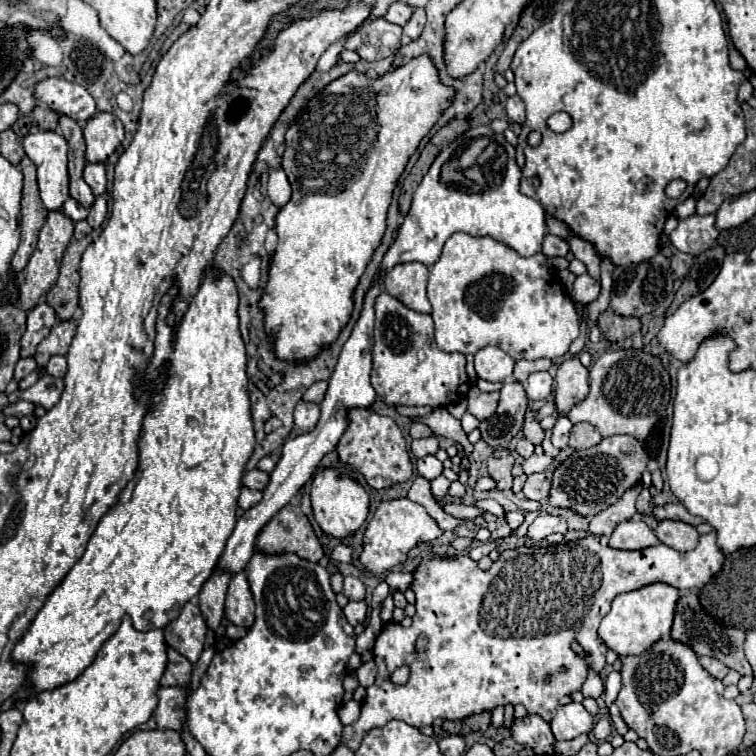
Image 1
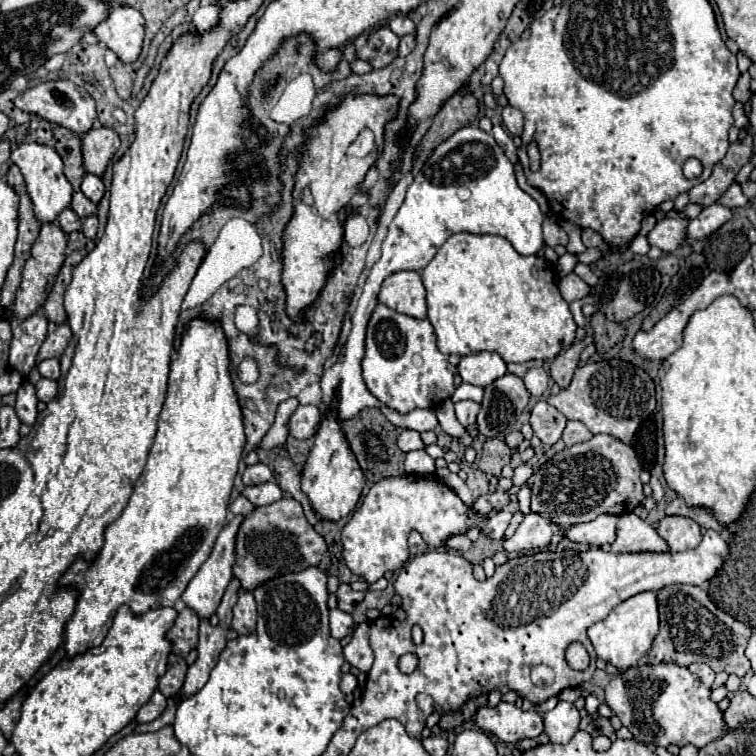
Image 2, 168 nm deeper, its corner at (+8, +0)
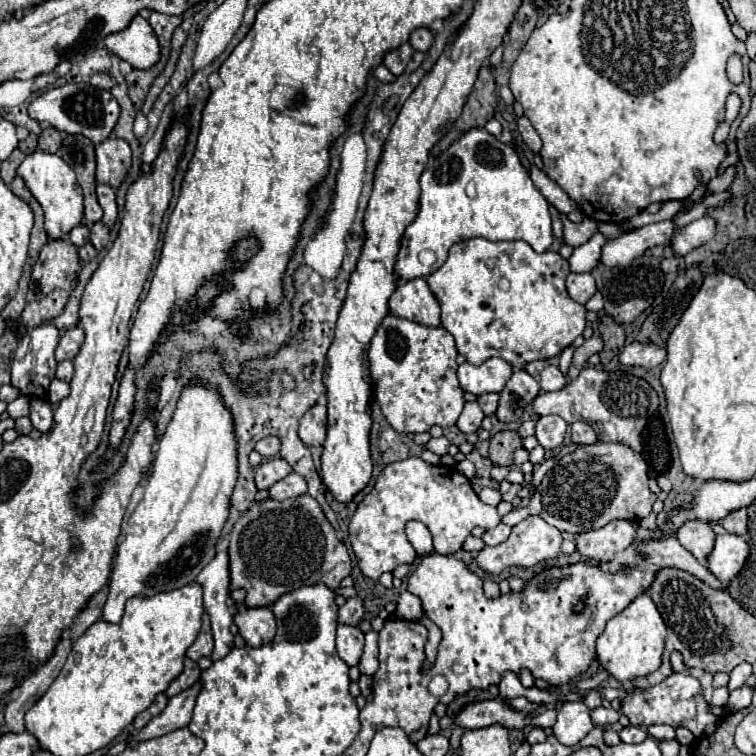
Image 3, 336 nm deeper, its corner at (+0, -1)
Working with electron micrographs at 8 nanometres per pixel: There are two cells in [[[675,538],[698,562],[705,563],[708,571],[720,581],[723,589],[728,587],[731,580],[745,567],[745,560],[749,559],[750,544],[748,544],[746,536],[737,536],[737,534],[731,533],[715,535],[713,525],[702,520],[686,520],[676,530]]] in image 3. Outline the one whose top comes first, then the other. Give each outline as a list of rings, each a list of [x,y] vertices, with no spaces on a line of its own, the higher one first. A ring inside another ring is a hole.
[[[686,520],[676,530],[675,538],[700,563],[705,563],[706,557],[714,549],[715,532],[713,525],[702,520]]]
[[[731,533],[715,535],[714,549],[706,557],[705,565],[720,581],[723,589],[745,567],[745,560],[749,559],[749,547],[746,536]]]

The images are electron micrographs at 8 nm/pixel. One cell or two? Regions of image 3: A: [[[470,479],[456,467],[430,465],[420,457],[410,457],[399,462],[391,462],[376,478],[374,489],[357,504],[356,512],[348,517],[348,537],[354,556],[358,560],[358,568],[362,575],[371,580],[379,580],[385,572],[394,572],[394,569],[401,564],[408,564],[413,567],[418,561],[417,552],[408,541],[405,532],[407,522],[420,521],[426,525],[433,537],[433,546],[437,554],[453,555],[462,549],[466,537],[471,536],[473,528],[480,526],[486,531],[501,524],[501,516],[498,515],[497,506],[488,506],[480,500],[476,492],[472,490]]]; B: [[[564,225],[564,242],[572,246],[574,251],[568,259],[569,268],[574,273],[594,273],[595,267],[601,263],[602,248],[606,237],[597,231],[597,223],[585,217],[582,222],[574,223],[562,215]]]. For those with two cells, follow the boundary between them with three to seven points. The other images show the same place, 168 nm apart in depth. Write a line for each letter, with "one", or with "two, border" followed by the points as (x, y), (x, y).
A: one
B: two, border (596, 230), (584, 243), (574, 249)

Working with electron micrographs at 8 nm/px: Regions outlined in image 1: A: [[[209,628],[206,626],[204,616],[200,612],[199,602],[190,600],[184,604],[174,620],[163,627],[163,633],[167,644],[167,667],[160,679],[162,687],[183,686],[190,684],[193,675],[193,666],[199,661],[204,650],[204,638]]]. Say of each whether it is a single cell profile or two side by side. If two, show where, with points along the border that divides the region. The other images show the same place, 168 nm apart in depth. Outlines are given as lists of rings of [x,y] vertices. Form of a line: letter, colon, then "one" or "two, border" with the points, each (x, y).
A: two, border (167, 646), (169, 645), (177, 650), (192, 666)

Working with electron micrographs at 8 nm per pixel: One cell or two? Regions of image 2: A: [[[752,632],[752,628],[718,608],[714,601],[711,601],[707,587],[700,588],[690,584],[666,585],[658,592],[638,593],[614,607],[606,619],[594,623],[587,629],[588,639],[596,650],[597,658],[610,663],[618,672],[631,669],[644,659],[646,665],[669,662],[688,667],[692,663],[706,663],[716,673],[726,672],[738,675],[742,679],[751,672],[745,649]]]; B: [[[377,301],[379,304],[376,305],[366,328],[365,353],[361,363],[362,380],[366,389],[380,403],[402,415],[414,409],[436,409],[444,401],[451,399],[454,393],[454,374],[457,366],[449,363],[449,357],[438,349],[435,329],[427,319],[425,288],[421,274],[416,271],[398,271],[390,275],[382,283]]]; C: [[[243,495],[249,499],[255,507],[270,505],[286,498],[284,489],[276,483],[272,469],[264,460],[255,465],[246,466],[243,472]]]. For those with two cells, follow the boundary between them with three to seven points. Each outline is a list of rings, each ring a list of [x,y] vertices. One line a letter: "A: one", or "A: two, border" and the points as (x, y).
A: two, border (656, 592), (655, 597), (659, 619), (658, 632), (653, 638), (650, 649), (644, 658)
B: two, border (379, 304), (385, 304), (389, 308), (415, 318), (426, 319)
C: two, border (273, 478), (259, 484), (245, 486)

